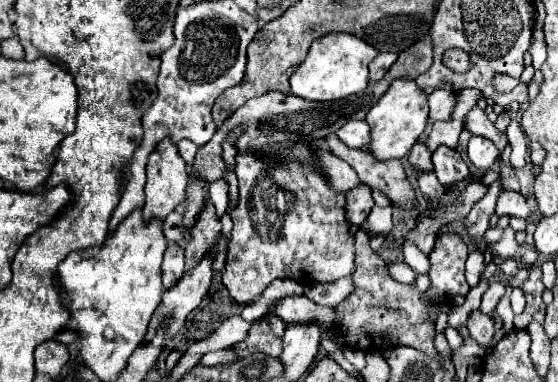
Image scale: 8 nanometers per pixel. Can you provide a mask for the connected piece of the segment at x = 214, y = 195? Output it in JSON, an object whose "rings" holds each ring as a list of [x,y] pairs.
{"rings":[[[223,178],[209,184],[209,200],[215,204],[219,218],[227,212],[227,190],[229,190],[229,184],[225,184]]]}

